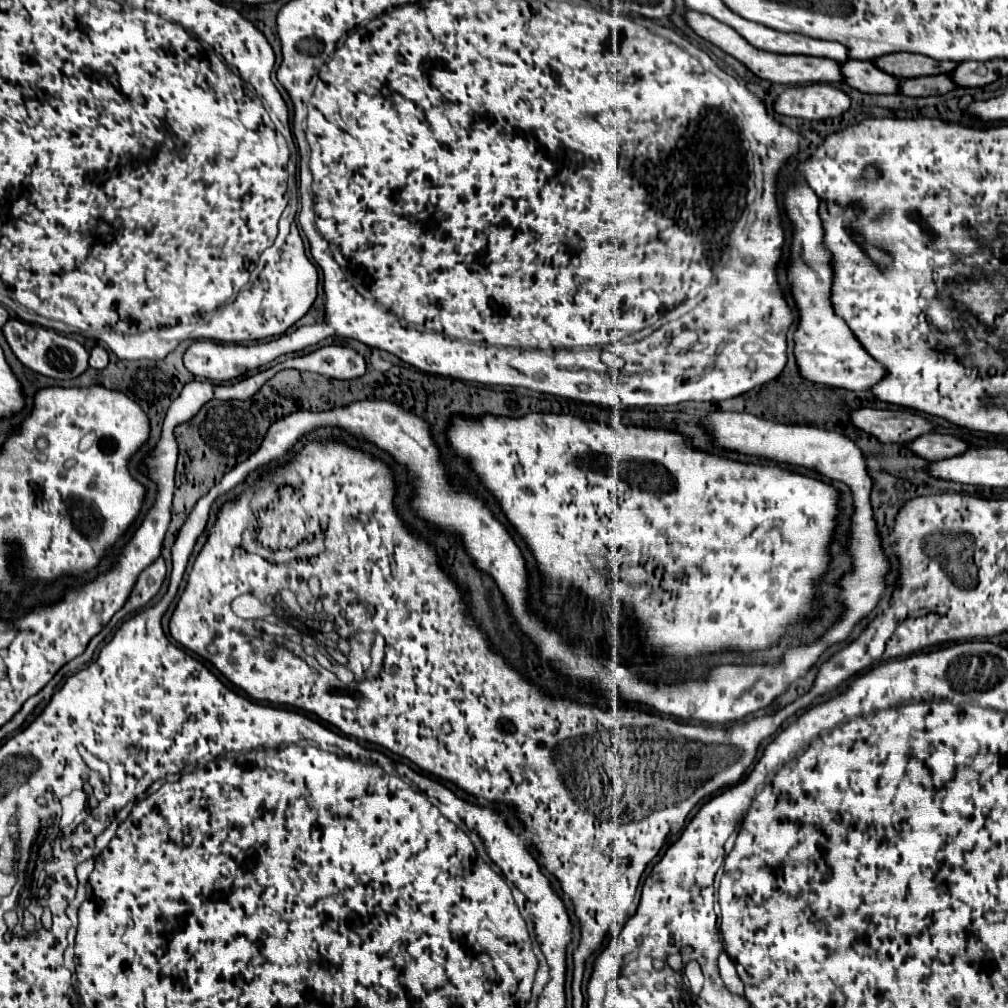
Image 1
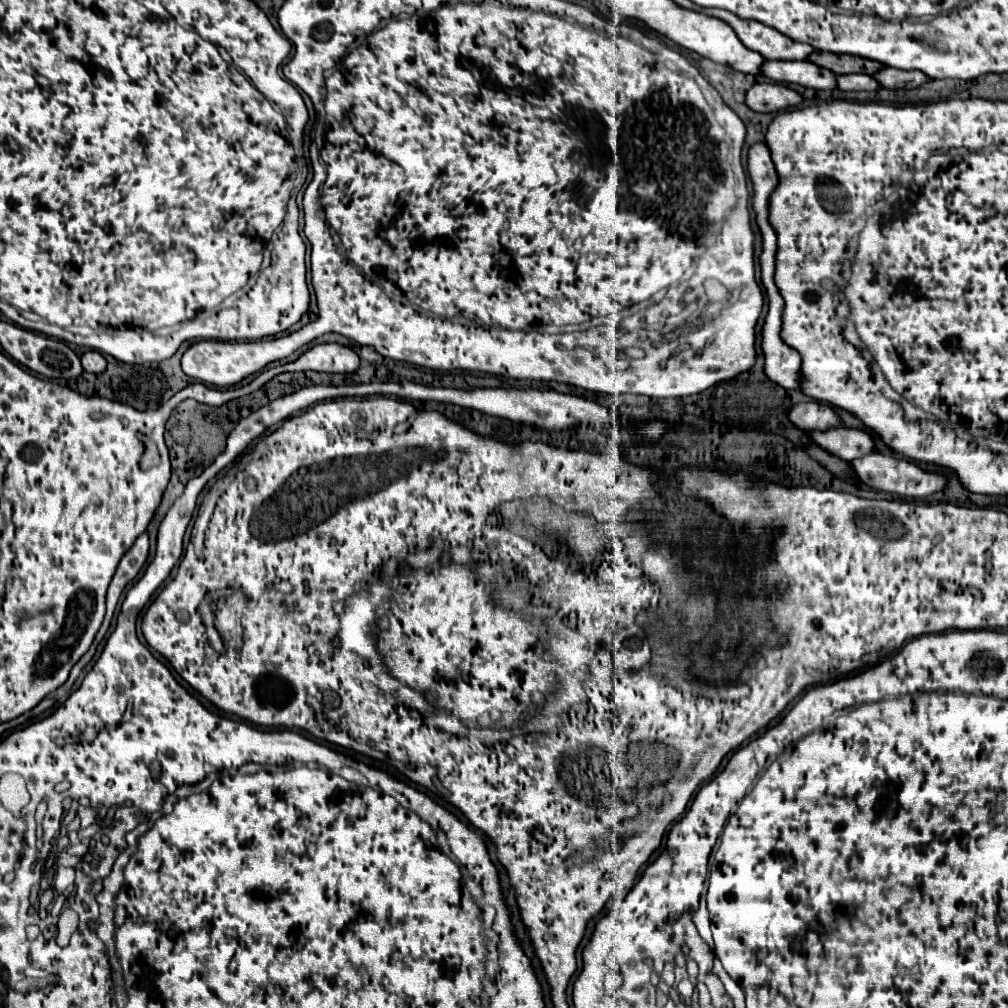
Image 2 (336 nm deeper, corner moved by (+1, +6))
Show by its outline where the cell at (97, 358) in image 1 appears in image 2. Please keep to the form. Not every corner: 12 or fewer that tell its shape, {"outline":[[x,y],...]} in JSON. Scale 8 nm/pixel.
{"outline":[[97,350],[81,356],[85,372],[101,374],[107,366]]}

